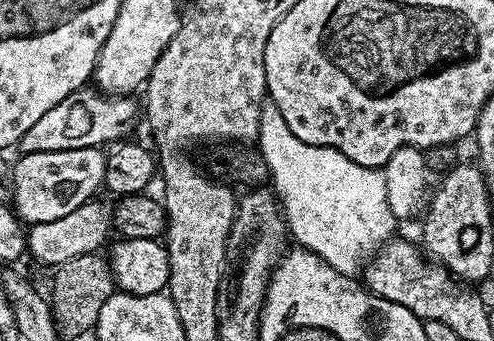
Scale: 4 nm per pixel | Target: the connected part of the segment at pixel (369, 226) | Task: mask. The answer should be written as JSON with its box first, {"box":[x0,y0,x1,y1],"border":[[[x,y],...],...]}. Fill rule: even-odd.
{"box":[256,102,399,276],"border":[[[270,102],[262,106],[256,141],[258,153],[268,166],[271,188],[282,203],[282,214],[290,237],[295,242],[297,240],[298,245],[320,256],[341,274],[351,276],[358,273],[364,262],[392,239],[392,232],[399,222],[387,202],[387,184],[382,169],[356,164],[329,146],[309,145],[300,141],[291,132],[279,108]]]}

